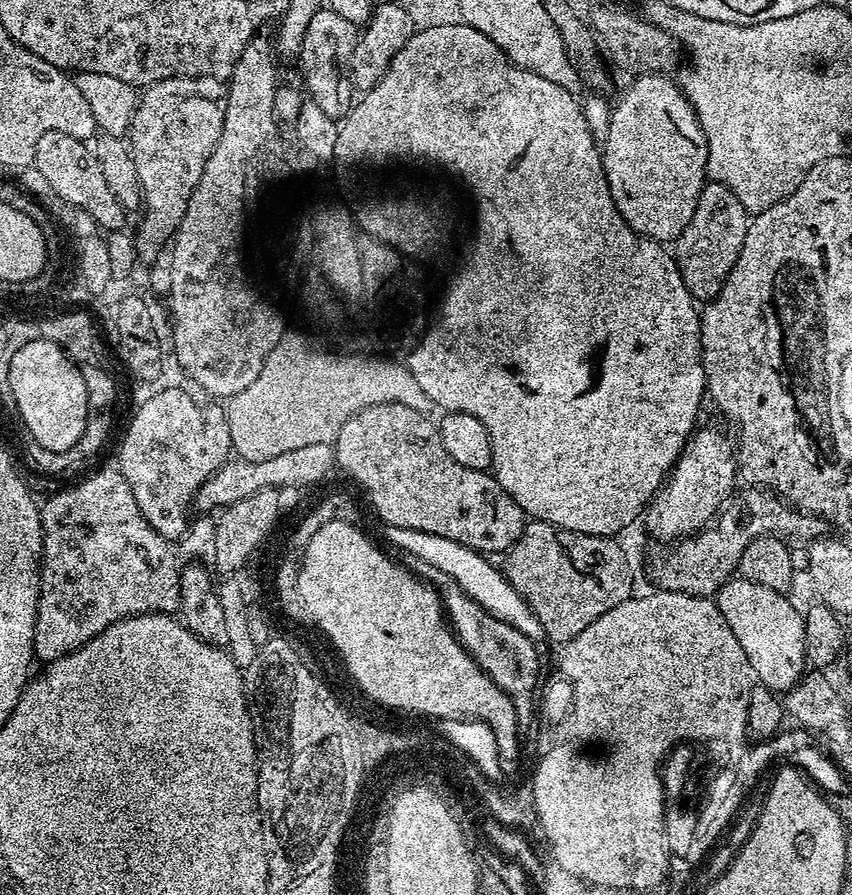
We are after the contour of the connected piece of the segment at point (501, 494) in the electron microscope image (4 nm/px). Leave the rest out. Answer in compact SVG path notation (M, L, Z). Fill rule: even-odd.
M375 404L370 408L363 408L355 416L348 417L335 438L336 464L340 468L344 467L368 491L368 496L385 525L428 531L465 544L483 554L507 553L524 532L525 512L513 502L507 490L497 482L495 475L458 466L458 462L454 462L454 458L446 454L437 425L433 421L431 424L428 419L425 413L415 412L401 404Z

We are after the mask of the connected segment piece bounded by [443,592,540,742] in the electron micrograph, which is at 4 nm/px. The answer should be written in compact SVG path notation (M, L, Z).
M463 592L458 604L443 604L450 608L446 617L450 626L458 626L456 639L459 642L472 642L469 654L482 663L482 658L496 658L496 666L502 666L502 680L496 685L514 702L514 714L518 722L518 735L521 741L528 742L534 736L534 721L538 716L538 700L536 696L536 683L540 680L540 648L538 644L520 633L512 625L492 617L478 602Z

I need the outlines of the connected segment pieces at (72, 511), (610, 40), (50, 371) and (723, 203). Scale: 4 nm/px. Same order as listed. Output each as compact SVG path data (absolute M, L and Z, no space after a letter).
M119 470L96 472L89 480L82 481L77 488L68 488L65 492L50 497L45 504L42 504L40 521L44 531L44 555L40 557L40 593L38 594L36 625L34 626L34 656L37 661L51 662L62 658L66 654L78 650L86 642L90 642L90 638L102 634L102 630L106 630L106 626L124 620L128 616L137 616L147 612L172 614L179 609L181 565L176 564L177 553L168 539L162 534L158 534L158 530L154 530L154 526L150 526L150 522L146 522L146 518L142 518L142 510L138 510L138 502L134 502L134 494Z
M602 4L591 8L586 14L589 27L596 33L597 39L613 64L626 70L631 75L643 73L671 73L672 68L677 69L682 60L682 49L676 39L666 34L660 27L654 26L642 16L630 14L624 10Z
M55 340L26 342L10 362L6 387L19 419L28 427L27 435L47 450L69 450L82 438L89 413L86 382L81 369Z
M713 180L705 183L690 222L674 241L676 266L693 299L704 302L725 281L741 253L749 219L737 196L725 184Z

